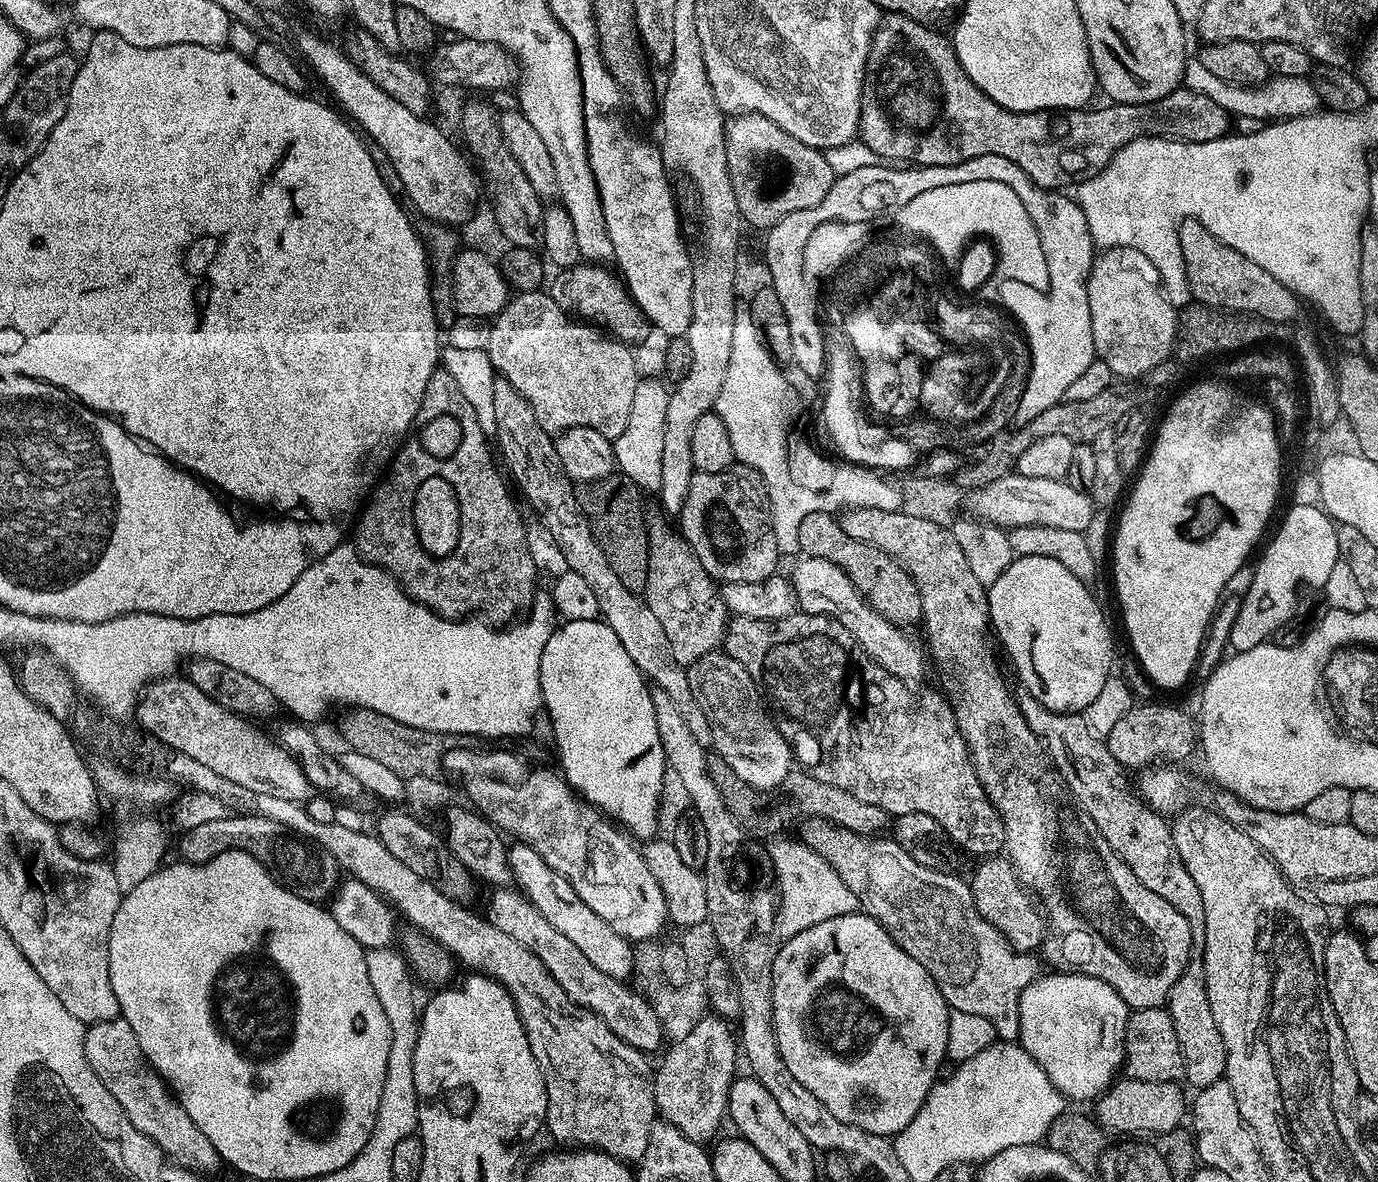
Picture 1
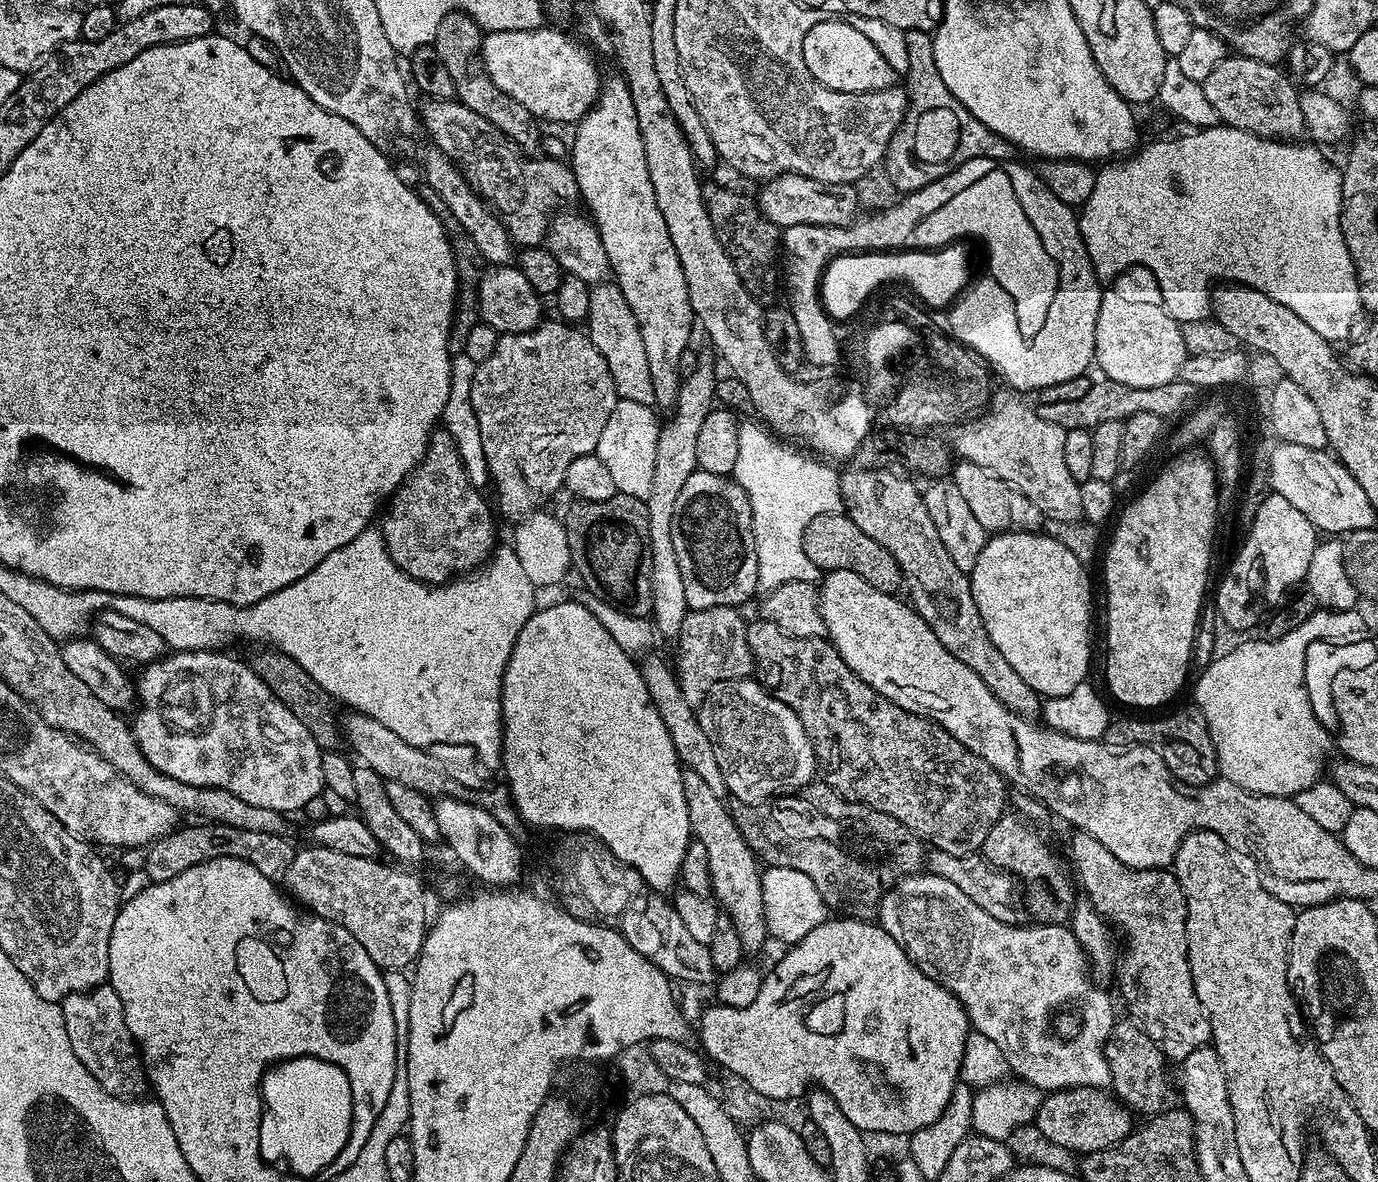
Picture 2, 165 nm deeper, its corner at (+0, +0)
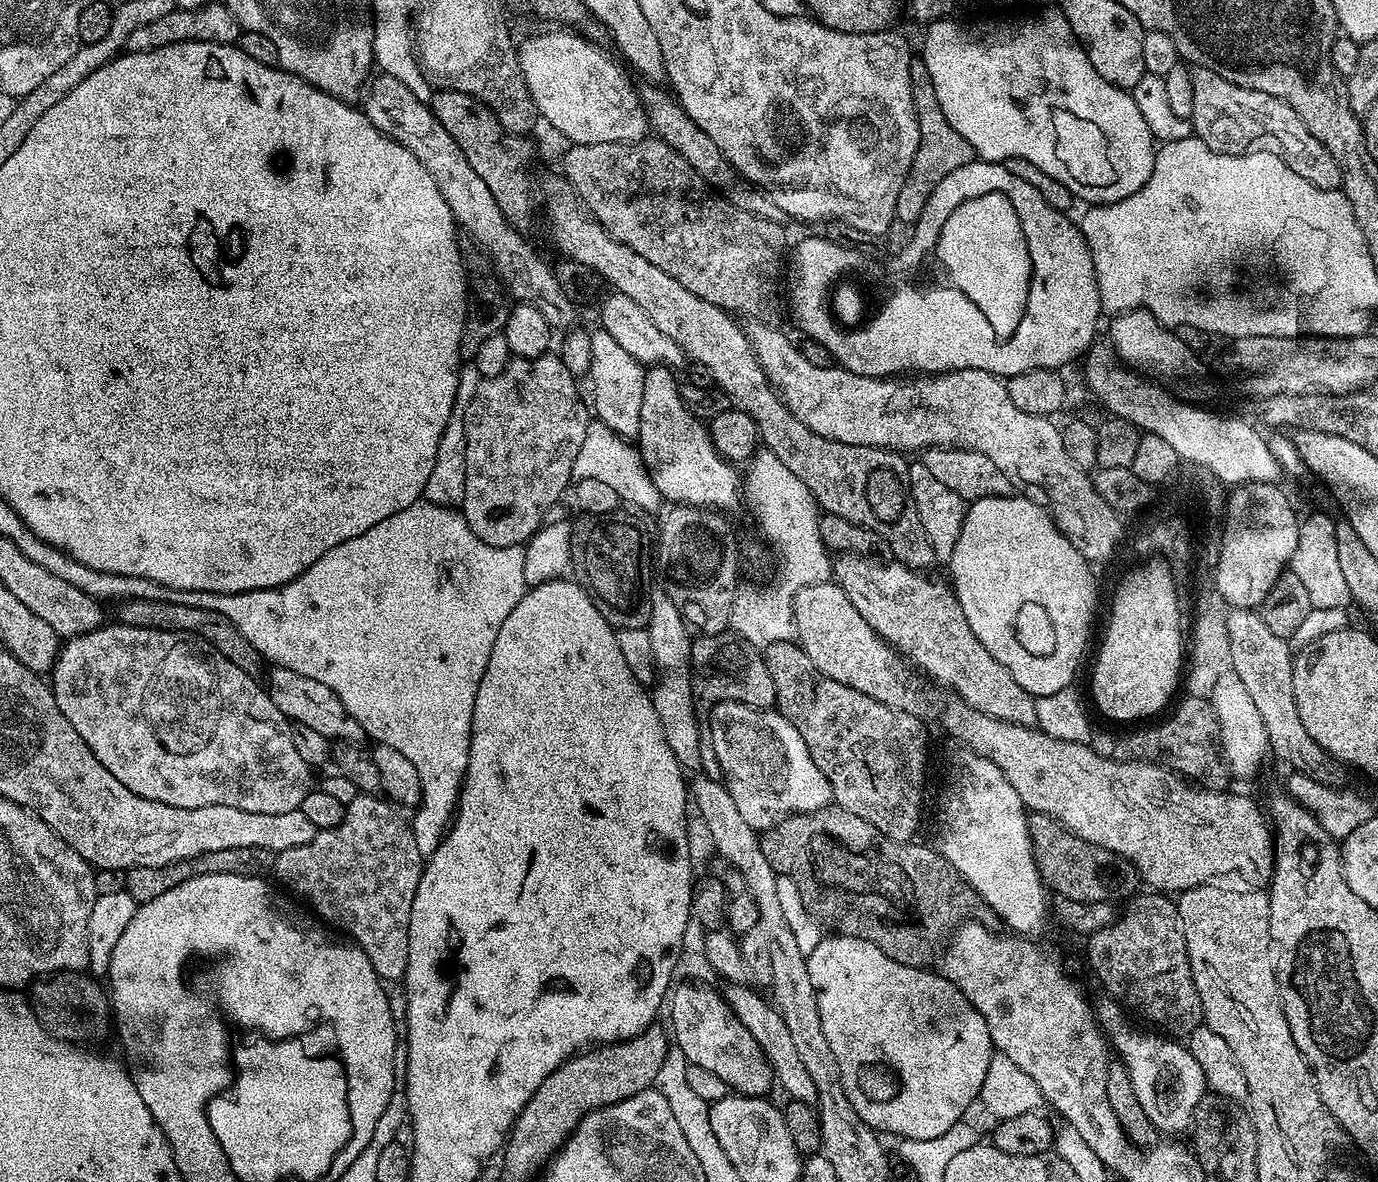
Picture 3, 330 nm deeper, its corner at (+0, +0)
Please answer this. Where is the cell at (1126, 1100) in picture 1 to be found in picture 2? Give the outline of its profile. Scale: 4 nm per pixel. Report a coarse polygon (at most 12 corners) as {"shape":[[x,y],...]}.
{"shape":[[1096,1087],[1051,1091],[1034,1126],[1074,1154],[1133,1131],[1131,1109]]}

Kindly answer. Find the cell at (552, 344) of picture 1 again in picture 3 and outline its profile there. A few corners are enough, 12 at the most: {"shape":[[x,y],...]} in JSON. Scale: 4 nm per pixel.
{"shape":[[559,355],[464,409],[464,505],[523,545],[573,483],[590,408]]}

